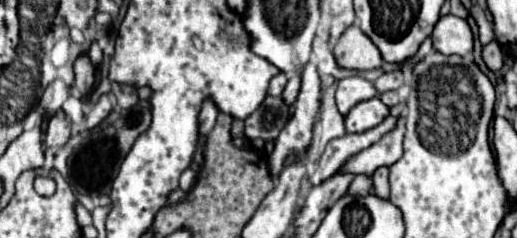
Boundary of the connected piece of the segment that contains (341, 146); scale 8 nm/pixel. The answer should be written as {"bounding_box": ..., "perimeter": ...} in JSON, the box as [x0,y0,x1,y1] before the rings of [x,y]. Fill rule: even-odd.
{"bounding_box":[307,117,397,187],"perimeter":[[[387,117],[383,123],[379,123],[377,127],[365,133],[347,133],[339,139],[333,139],[327,145],[317,171],[311,177],[307,177],[307,185],[315,187],[325,179],[329,179],[331,175],[335,175],[341,169],[341,165],[347,163],[347,159],[351,159],[351,155],[357,155],[359,151],[377,143],[385,133],[389,133],[395,127],[395,123],[397,123],[397,117]]]}

